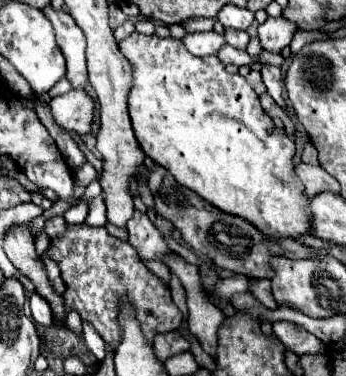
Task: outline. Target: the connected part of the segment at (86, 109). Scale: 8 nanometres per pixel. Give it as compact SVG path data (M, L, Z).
M73 88L67 94L59 94L49 100L49 106L61 128L75 132L79 136L91 132L95 104L85 90Z

